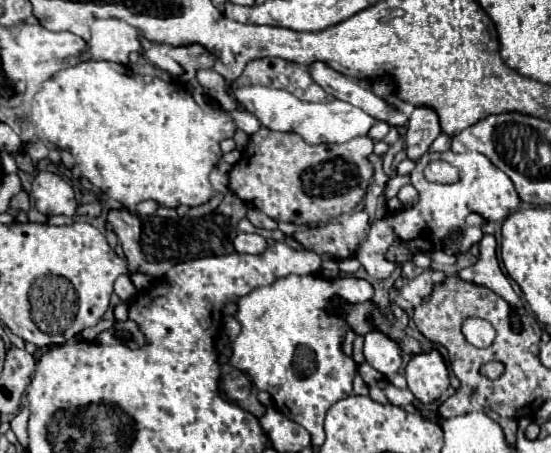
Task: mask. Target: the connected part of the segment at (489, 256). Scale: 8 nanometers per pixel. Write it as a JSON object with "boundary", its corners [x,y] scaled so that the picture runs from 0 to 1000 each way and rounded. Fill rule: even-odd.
{"boundary":[[[877,519],[877,528],[869,532],[869,563],[866,563],[862,581],[851,585],[848,594],[840,594],[833,603],[833,611],[851,625],[880,629],[891,642],[898,642],[909,660],[917,660],[931,687],[931,695],[927,695],[931,726],[935,731],[946,726],[946,709],[938,700],[946,691],[946,669],[942,669],[942,656],[938,656],[927,620],[906,598],[906,585],[898,576],[898,523],[895,519]]]}

